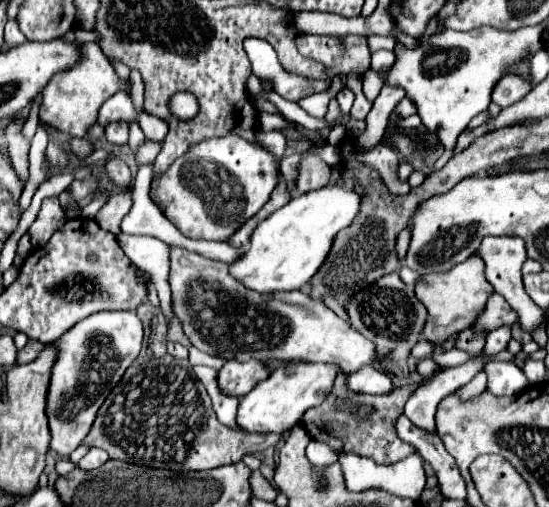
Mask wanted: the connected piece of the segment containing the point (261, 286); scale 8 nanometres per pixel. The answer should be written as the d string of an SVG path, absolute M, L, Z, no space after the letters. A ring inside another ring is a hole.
M325 185L317 191L301 193L301 195L293 197L281 209L271 213L271 217L263 219L255 227L255 231L251 233L251 241L249 241L251 247L237 261L233 261L229 265L229 273L239 283L243 283L243 287L255 289L257 293L275 293L275 291L301 289L303 285L309 283L309 279L323 265L323 261L325 261L325 257L331 249L331 241L333 241L335 233L339 233L341 229L351 225L357 211L359 211L359 195L353 189L345 189L345 187L337 187L337 185Z

